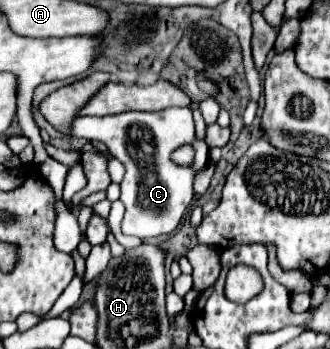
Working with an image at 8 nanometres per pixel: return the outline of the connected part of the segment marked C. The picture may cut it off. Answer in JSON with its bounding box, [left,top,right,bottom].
[70,108,208,238]

